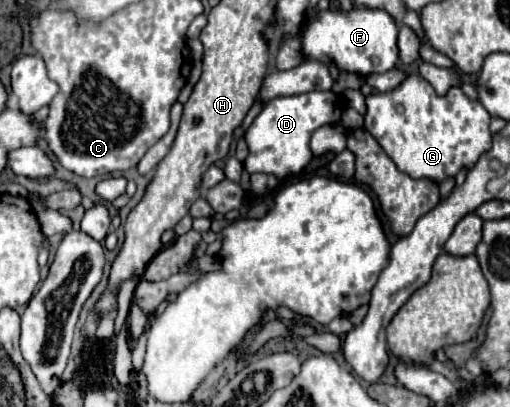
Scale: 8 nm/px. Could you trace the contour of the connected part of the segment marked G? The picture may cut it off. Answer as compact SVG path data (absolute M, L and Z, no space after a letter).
M409 75L399 87L387 93L371 93L367 97L367 115L365 129L377 139L383 151L391 157L399 171L409 173L413 179L429 179L433 183L443 183L449 177L455 177L461 169L473 169L481 153L489 149L489 113L479 101L471 101L461 87L451 87L445 95L437 95L429 81L421 75Z

